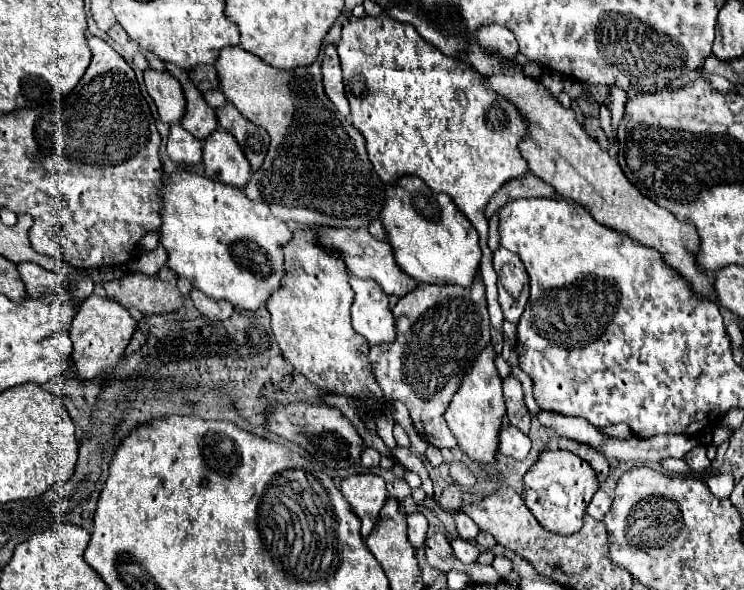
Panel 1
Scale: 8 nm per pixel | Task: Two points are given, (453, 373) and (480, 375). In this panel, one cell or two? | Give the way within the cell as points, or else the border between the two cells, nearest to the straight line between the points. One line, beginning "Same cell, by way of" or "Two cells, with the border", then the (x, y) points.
Two cells, with the border (445, 412), (449, 402), (457, 393), (461, 380), (464, 380), (468, 371), (471, 371), (476, 357), (488, 347), (491, 341)

